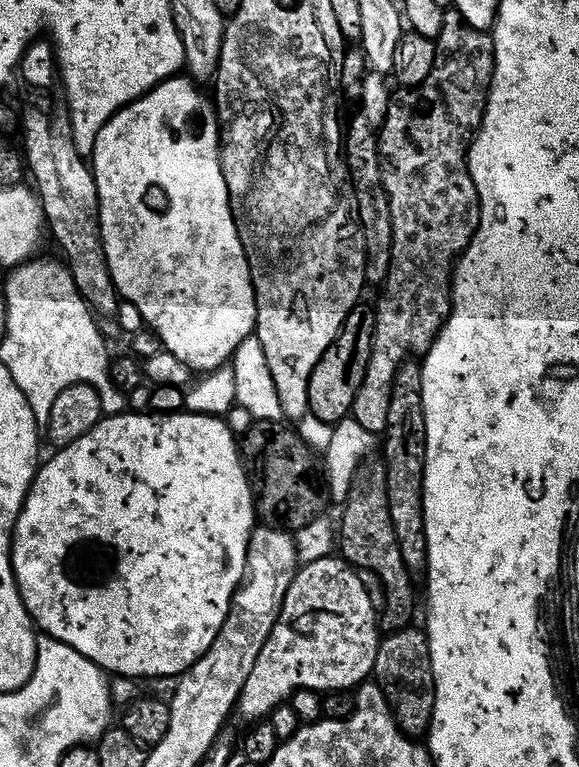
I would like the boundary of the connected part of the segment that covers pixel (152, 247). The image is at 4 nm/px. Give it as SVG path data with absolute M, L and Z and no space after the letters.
M187 75L169 76L167 80L154 85L149 92L139 96L137 100L130 101L125 108L119 108L100 128L100 135L97 136L96 144L90 153L90 167L98 194L96 217L100 223L100 241L106 258L106 266L110 270L110 278L114 282L117 293L123 299L134 302L134 306L138 306L145 325L155 332L163 351L174 354L174 358L186 362L188 368L203 374L211 372L213 368L227 365L237 346L248 336L253 335L256 326L256 291L252 289L248 254L244 250L244 244L240 240L236 223L232 217L233 207L230 203L230 193L224 181L224 171L220 169L222 132L218 127L218 116L217 113L216 116L212 113L211 106L204 101L203 94L195 87L199 88Z

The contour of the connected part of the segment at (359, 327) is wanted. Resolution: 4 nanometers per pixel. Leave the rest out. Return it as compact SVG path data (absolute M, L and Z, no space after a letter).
M364 302L357 303L340 325L340 332L326 346L322 358L314 366L308 379L308 410L311 419L321 420L325 426L337 424L351 413L354 394L362 386L366 366L372 349L372 327L376 321L375 311Z

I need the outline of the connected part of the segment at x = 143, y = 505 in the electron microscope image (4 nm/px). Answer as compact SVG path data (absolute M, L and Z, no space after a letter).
M125 410L116 416L105 415L91 430L86 434L82 434L82 438L70 442L64 448L55 449L51 454L53 456L48 461L45 459L37 467L36 476L32 479L32 484L28 487L28 492L24 496L24 507L20 509L19 514L16 516L16 524L12 527L12 550L10 553L12 558L12 573L16 579L16 585L20 591L22 602L26 606L29 616L32 617L33 625L43 635L53 636L55 640L66 642L66 646L70 646L74 650L78 650L78 654L90 658L90 662L94 662L98 667L104 669L105 673L113 674L112 672L117 672L120 676L179 677L180 673L185 672L194 661L202 658L202 654L206 654L210 642L214 642L214 638L218 634L218 630L228 613L228 607L232 601L234 590L239 586L240 579L244 573L246 546L254 527L254 521L252 521L252 488L248 485L247 476L249 473L246 471L246 465L241 457L237 437L233 436L232 431L229 430L226 422L221 417L211 416L210 414L194 414L193 412L177 410L177 412L164 412L161 416L147 416L144 412Z

